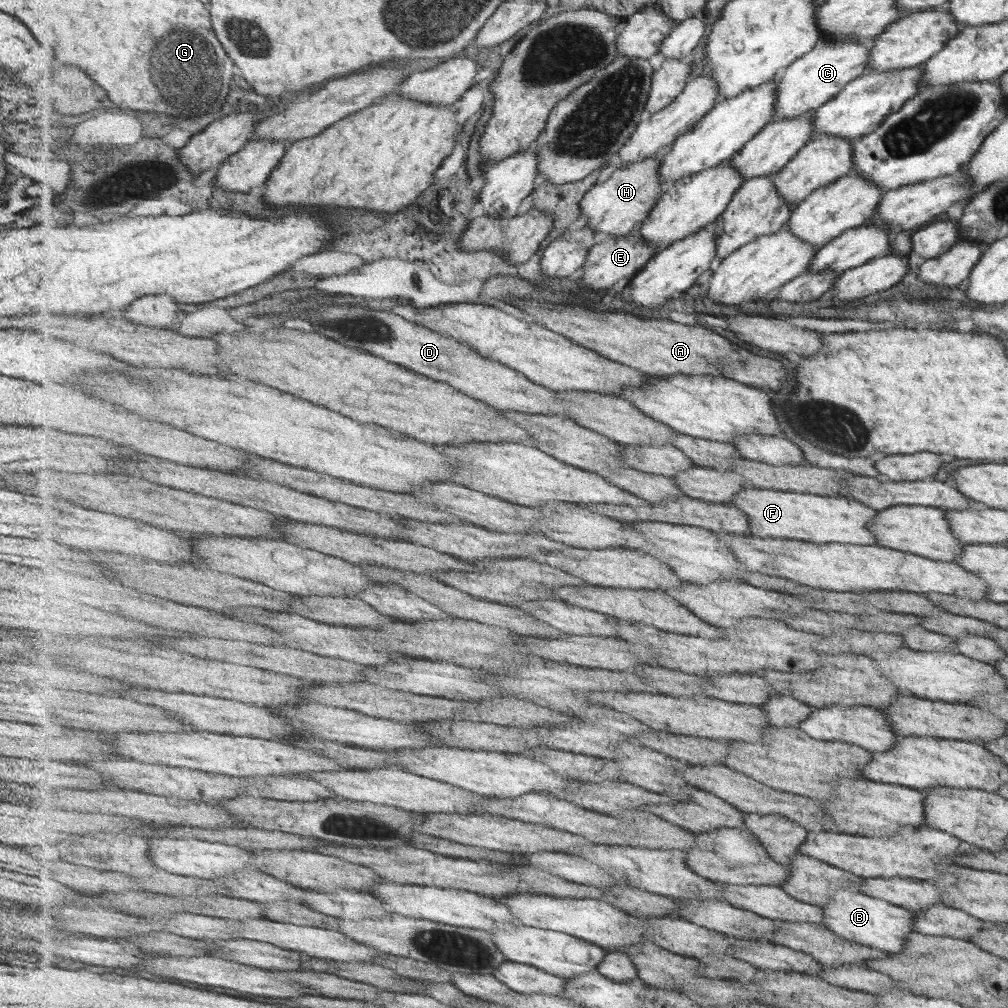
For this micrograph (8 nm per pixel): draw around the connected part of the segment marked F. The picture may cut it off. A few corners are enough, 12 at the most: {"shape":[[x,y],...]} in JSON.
{"shape":[[749,488],[728,504],[757,537],[880,544],[849,497]]}

